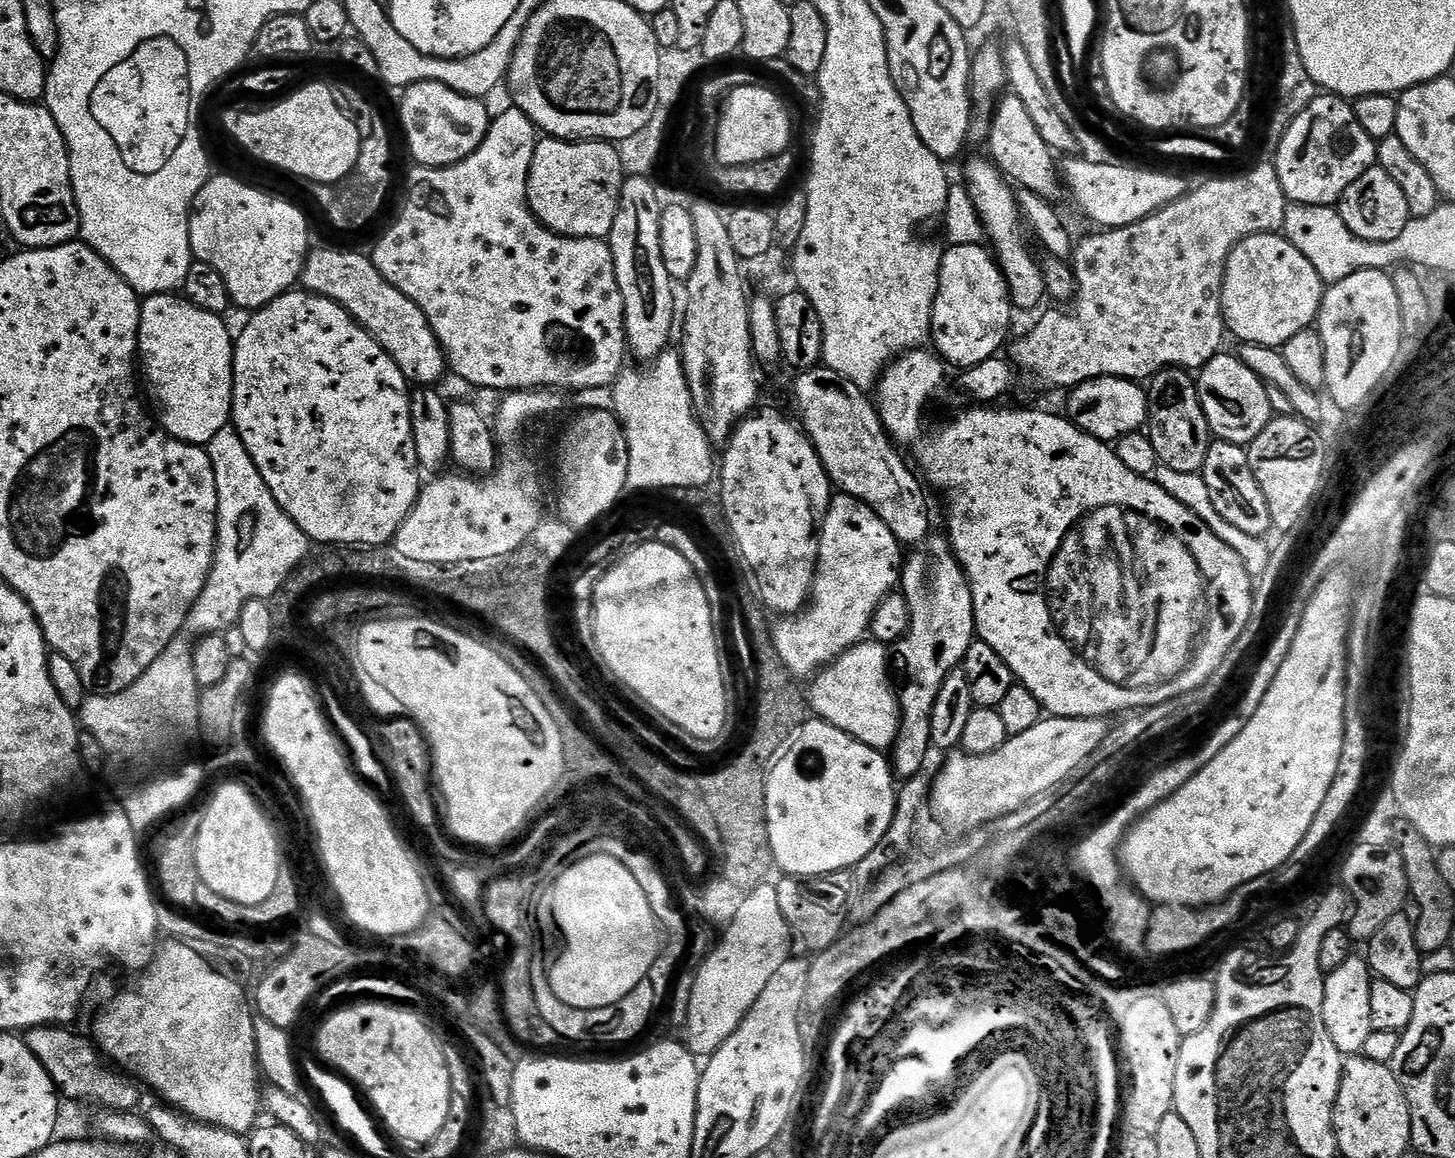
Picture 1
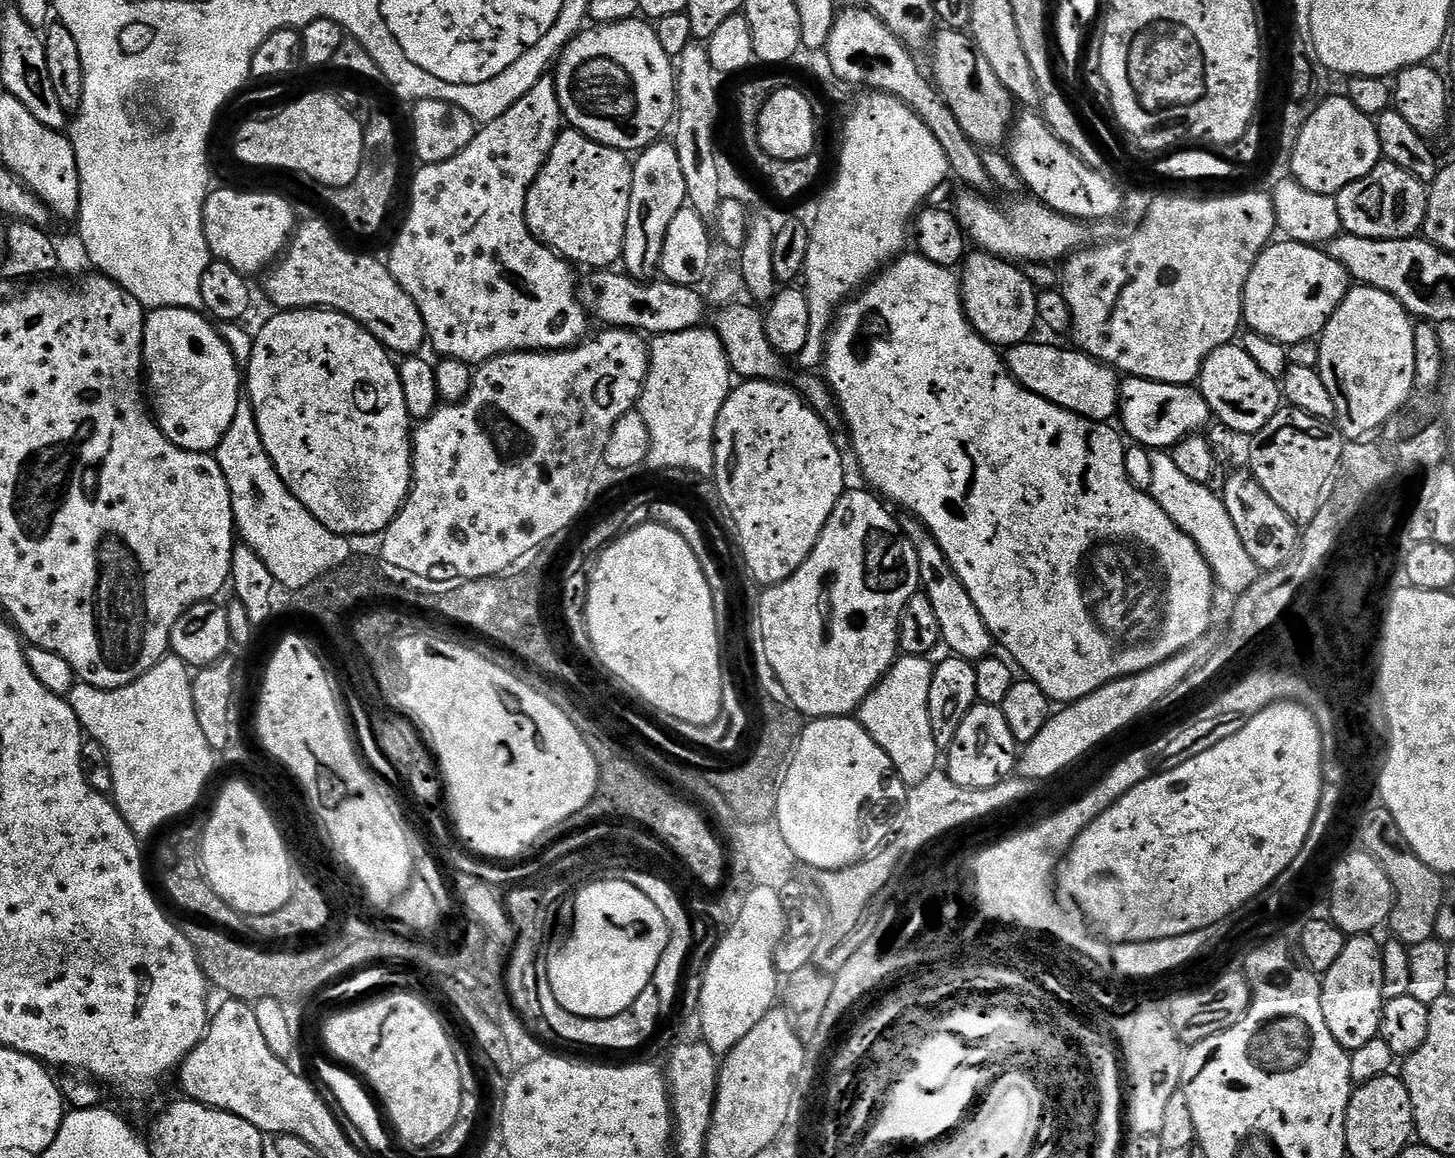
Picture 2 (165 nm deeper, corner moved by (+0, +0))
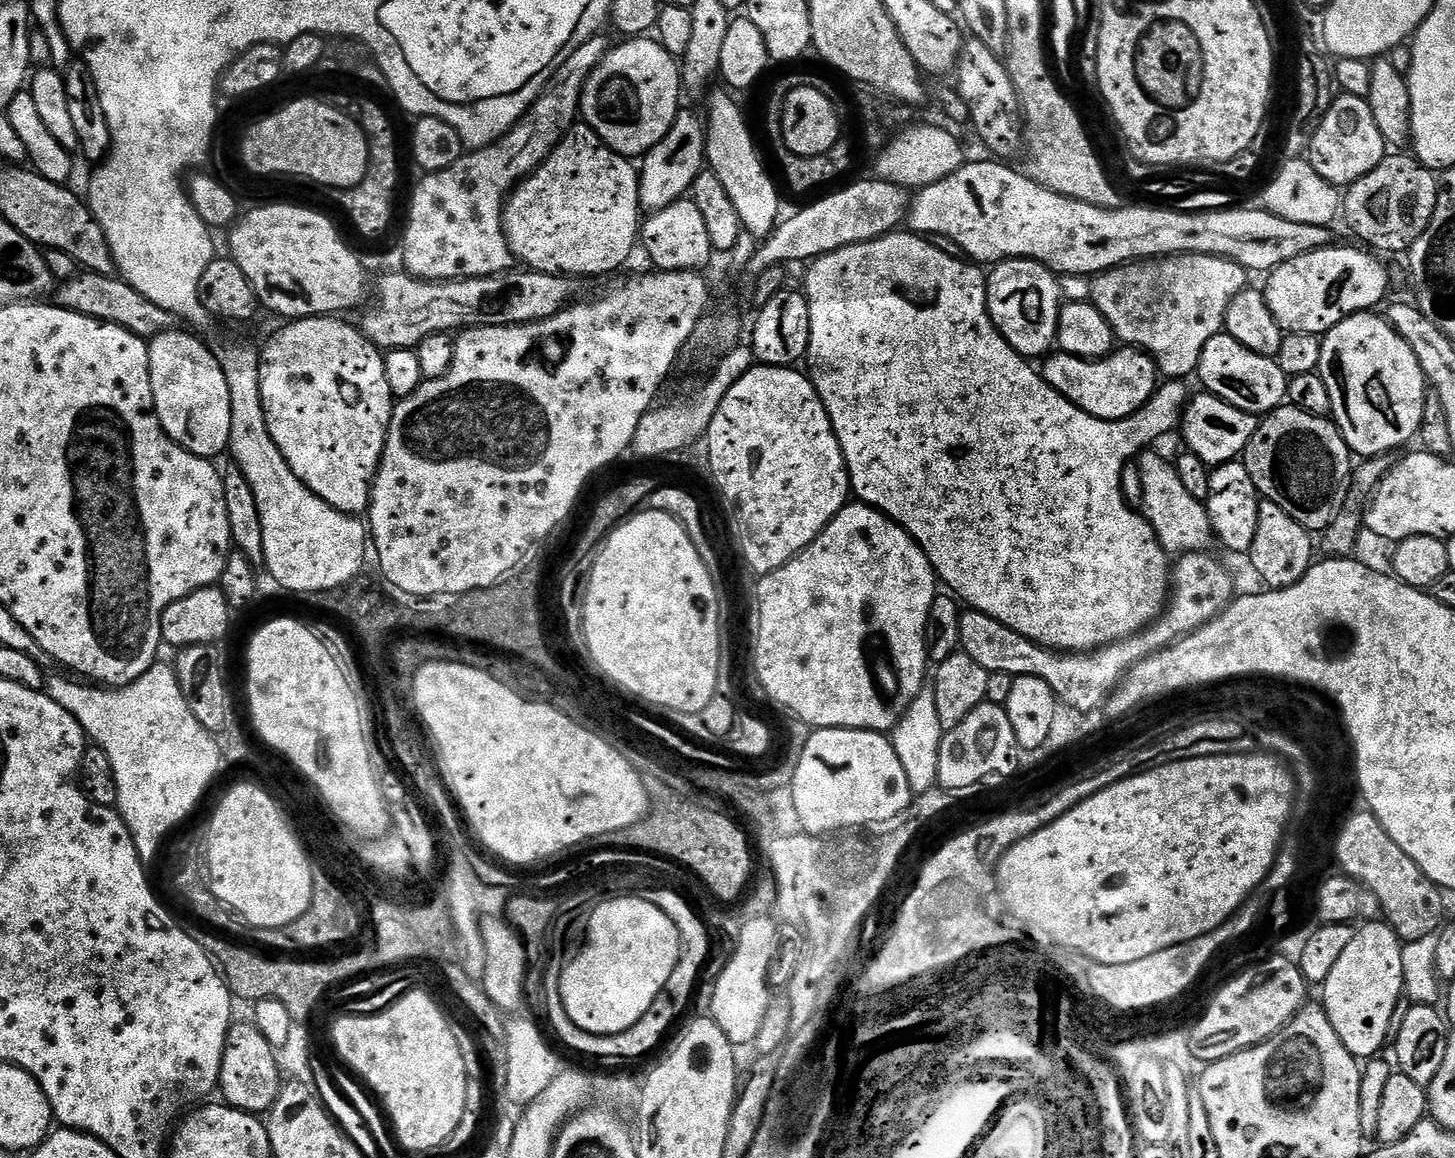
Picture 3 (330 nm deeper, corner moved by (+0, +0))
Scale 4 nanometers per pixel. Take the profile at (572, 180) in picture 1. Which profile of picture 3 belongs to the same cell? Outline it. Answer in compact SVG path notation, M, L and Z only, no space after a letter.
M580 122L564 133L559 144L553 148L552 153L544 160L544 163L535 172L524 177L516 185L511 196L508 197L504 206L504 237L508 239L508 245L512 247L513 257L521 265L527 266L533 272L559 272L562 276L604 276L607 272L616 272L632 256L632 251L637 251L642 227L642 209L640 206L640 177L638 168L629 157L622 156L613 148L601 140L600 135L587 124Z

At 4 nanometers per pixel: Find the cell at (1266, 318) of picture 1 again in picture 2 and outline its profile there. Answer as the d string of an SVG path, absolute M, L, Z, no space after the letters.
M1277 239L1261 252L1254 270L1250 270L1250 278L1246 278L1243 323L1253 333L1285 346L1316 340L1349 287L1348 271L1334 262L1323 247Z

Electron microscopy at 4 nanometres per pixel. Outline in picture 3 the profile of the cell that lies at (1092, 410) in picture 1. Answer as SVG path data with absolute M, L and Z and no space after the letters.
M1200 390L1197 396L1195 393L1189 399L1184 408L1182 433L1184 432L1184 440L1188 443L1187 451L1200 458L1204 464L1219 466L1243 457L1250 438L1254 438L1257 423L1257 417L1253 413L1238 410L1212 392Z

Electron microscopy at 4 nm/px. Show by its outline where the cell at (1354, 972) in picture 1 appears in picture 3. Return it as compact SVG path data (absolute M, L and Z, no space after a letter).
M1387 922L1380 924L1364 924L1353 931L1350 946L1342 950L1338 962L1334 962L1334 970L1330 970L1330 978L1322 985L1322 1003L1324 1013L1330 1018L1330 1026L1334 1026L1334 1034L1342 1038L1342 1046L1350 1050L1357 1058L1372 1058L1384 1043L1390 1040L1390 1017L1394 1014L1394 1006L1404 996L1404 979L1402 978L1402 941Z

